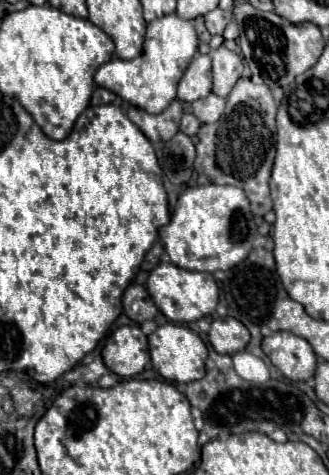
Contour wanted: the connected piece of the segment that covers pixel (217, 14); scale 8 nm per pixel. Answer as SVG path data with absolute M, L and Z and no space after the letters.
M220 7L210 11L208 15L204 15L206 21L206 29L210 31L210 35L222 35L226 25L232 21L232 13L230 11L222 11Z

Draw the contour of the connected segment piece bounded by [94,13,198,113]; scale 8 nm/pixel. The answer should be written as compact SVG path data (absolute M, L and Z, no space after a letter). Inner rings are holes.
M170 13L148 23L142 55L130 61L112 57L96 71L94 81L100 87L114 91L124 101L148 113L162 113L162 109L166 109L166 105L170 105L170 101L176 99L176 85L196 51L198 51L198 35L192 23L186 19L180 19L176 13Z

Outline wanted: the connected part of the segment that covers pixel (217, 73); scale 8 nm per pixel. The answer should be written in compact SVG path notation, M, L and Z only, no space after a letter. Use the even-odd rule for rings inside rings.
M224 45L210 51L210 57L212 57L212 81L214 81L212 91L218 97L228 97L228 93L232 91L234 83L242 73L244 67L242 59L236 53L228 51Z

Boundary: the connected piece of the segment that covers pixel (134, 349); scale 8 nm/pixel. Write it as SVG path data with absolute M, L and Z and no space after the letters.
M136 325L118 327L106 337L102 359L104 365L118 377L138 375L150 361L146 335Z

